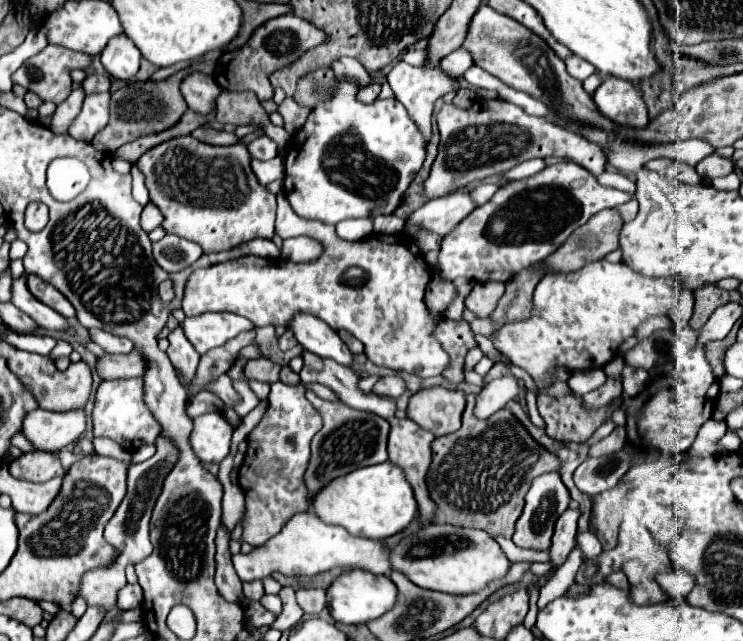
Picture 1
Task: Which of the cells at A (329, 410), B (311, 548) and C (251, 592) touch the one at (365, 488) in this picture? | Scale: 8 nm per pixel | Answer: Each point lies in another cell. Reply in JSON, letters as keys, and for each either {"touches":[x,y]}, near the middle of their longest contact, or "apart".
{"A":{"touches":[346,474]},"B":{"touches":[343,527]},"C":"apart"}

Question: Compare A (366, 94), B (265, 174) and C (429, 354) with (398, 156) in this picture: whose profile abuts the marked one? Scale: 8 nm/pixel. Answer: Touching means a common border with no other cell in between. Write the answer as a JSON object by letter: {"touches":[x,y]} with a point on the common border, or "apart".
{"A":{"touches":[363,101]},"B":{"touches":[283,168]},"C":{"touches":[301,215]}}

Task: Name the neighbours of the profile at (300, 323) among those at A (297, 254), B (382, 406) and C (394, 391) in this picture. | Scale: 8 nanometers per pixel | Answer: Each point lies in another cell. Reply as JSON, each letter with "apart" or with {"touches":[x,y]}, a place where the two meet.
{"A":"apart","B":{"touches":[327,358]},"C":"apart"}

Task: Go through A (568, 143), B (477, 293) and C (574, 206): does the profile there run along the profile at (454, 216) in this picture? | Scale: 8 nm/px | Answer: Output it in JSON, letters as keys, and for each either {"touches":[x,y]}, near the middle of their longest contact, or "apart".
{"A":{"touches":[446,194]},"B":"apart","C":{"touches":[460,221]}}

